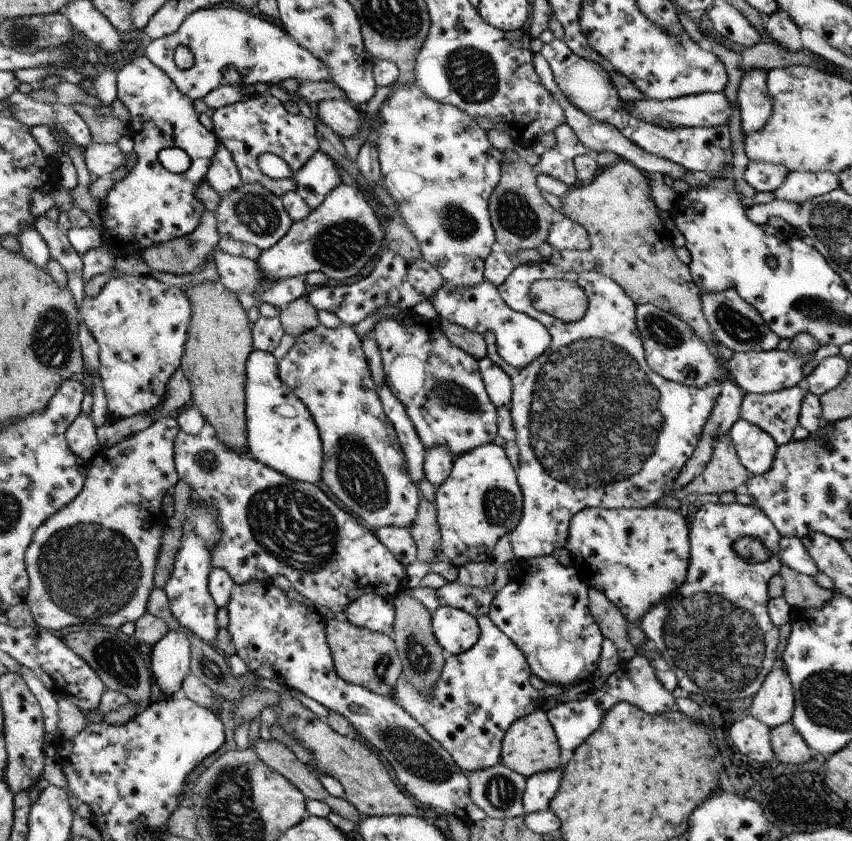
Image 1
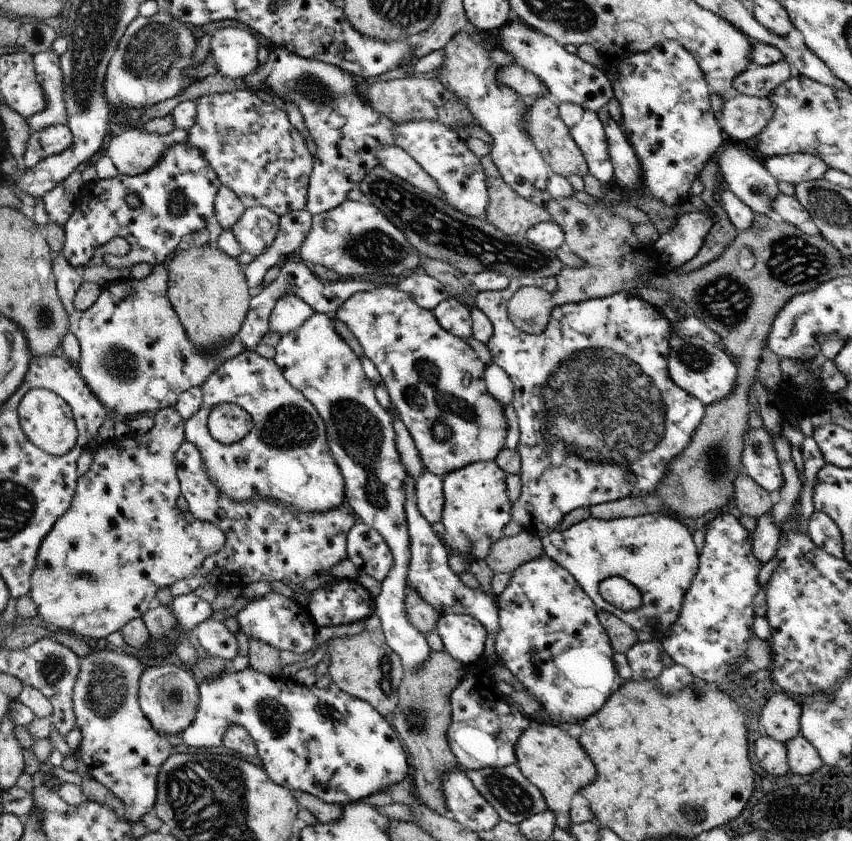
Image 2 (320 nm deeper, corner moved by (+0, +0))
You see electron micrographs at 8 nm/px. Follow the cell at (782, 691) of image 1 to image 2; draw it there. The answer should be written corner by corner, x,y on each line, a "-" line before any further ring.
778,690
762,708
760,724
766,736
786,744
801,732
801,705
798,699

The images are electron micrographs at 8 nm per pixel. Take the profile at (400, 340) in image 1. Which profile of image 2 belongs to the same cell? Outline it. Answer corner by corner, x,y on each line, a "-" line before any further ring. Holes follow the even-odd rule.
374,287
370,290
360,291
354,293
350,298
347,298
342,305
340,305
336,312
332,315
336,319
340,319
344,324
349,326
352,334
358,339
358,342
362,345
363,353
368,357
378,369
380,376
382,377
385,388
391,398
391,404
397,408
397,411
401,414
401,421
406,425
408,432
411,434
416,448
420,453
420,458
427,468
428,472
434,473
436,476
443,477
452,472
460,470
461,468
468,467
469,464
480,461
494,461
497,456
500,455
502,450
505,450
505,440
508,435
509,421
505,416
505,407
489,392
488,385
485,381
485,365
474,349
464,340
450,334
447,330
444,330
440,324
438,324
437,317
433,315
431,311
427,311
425,308
420,308
418,303
403,290
396,287
-
418,396
424,398
426,403
420,410
414,406
414,398

